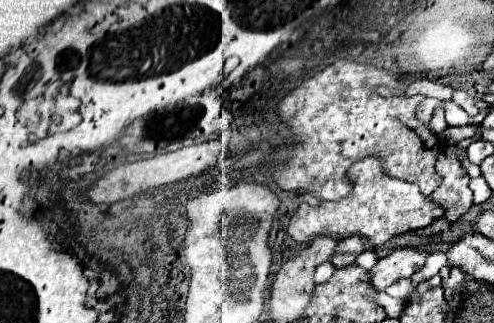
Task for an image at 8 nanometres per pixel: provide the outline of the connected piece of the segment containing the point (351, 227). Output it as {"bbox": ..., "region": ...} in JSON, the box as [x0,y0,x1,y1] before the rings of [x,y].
{"bbox":[288,159,442,247],"region":[[[362,159],[352,165],[350,173],[346,173],[352,191],[338,201],[322,201],[312,207],[302,203],[288,225],[288,235],[298,243],[308,243],[318,235],[338,235],[338,237],[364,237],[372,247],[378,247],[390,241],[396,235],[416,231],[428,227],[432,221],[442,217],[440,207],[430,201],[430,197],[420,195],[420,189],[414,183],[404,183],[396,177],[388,177],[380,169],[378,159]]]}

